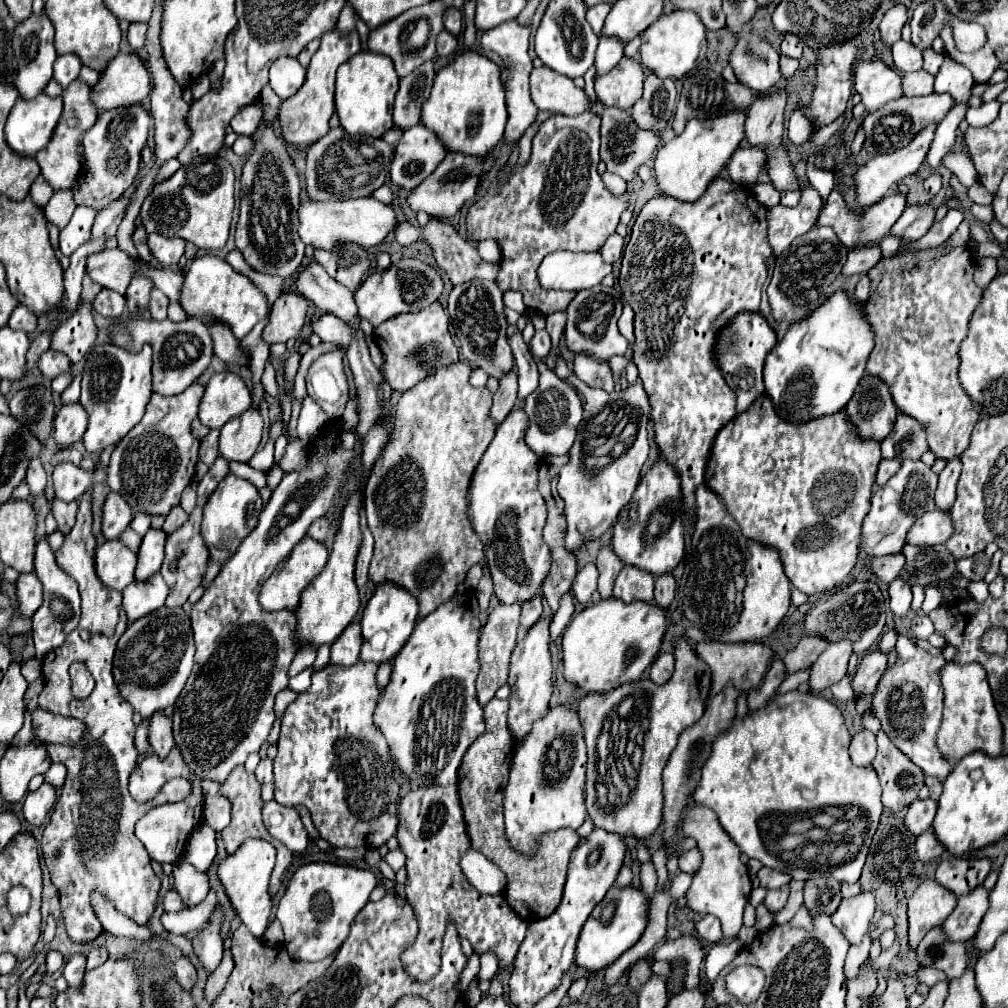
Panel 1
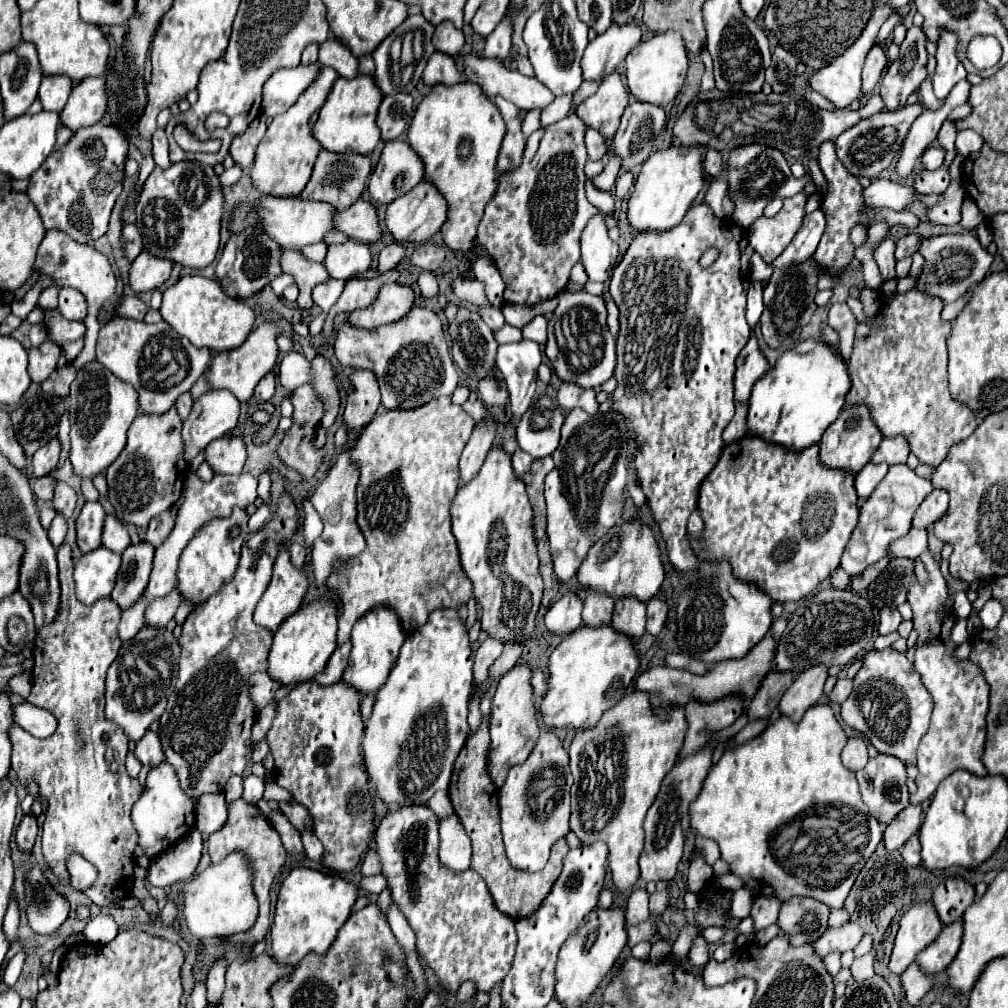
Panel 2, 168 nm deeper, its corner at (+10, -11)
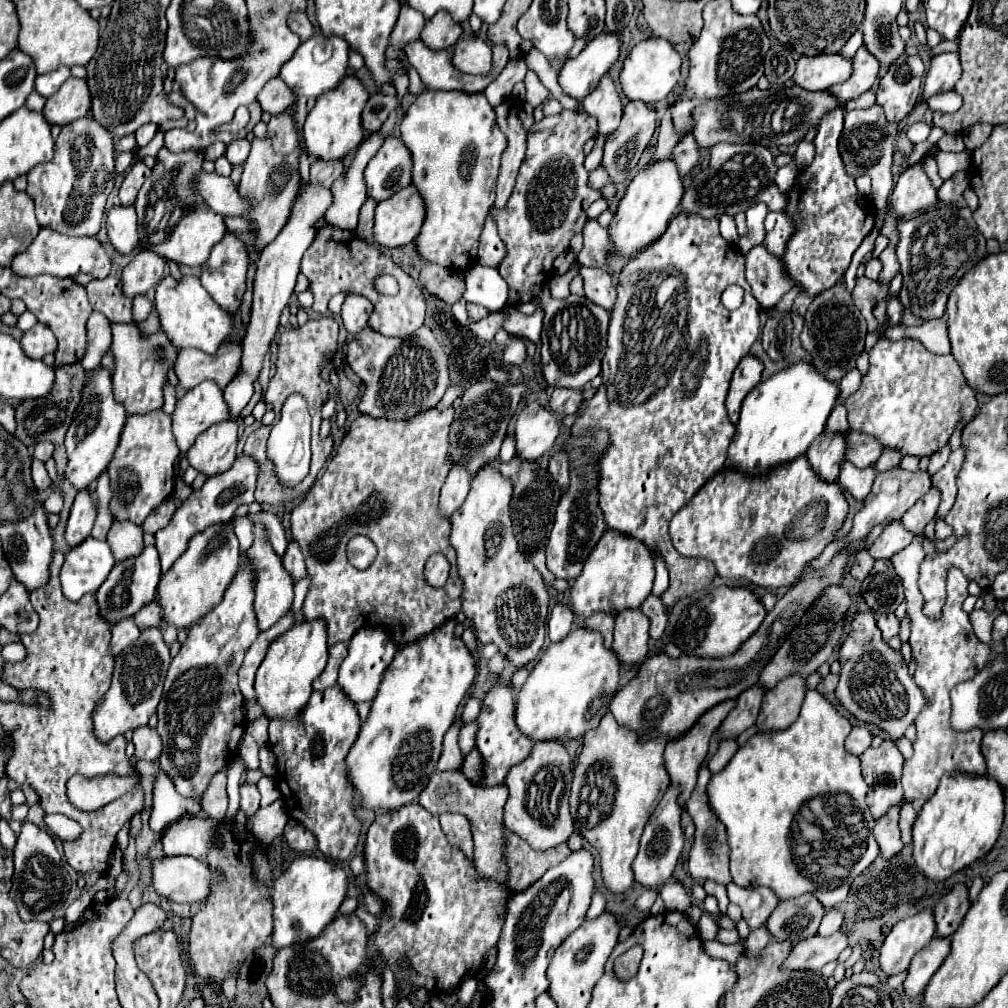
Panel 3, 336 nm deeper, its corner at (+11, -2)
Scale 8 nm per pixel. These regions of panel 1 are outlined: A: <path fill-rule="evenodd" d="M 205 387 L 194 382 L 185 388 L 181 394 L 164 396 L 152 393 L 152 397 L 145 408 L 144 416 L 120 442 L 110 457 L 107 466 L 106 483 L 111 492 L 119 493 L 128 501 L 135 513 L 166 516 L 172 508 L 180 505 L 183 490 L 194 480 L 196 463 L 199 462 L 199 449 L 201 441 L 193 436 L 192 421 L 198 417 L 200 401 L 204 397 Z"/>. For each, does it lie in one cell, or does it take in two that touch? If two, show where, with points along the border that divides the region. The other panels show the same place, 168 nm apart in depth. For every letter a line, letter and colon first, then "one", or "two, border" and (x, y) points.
A: one

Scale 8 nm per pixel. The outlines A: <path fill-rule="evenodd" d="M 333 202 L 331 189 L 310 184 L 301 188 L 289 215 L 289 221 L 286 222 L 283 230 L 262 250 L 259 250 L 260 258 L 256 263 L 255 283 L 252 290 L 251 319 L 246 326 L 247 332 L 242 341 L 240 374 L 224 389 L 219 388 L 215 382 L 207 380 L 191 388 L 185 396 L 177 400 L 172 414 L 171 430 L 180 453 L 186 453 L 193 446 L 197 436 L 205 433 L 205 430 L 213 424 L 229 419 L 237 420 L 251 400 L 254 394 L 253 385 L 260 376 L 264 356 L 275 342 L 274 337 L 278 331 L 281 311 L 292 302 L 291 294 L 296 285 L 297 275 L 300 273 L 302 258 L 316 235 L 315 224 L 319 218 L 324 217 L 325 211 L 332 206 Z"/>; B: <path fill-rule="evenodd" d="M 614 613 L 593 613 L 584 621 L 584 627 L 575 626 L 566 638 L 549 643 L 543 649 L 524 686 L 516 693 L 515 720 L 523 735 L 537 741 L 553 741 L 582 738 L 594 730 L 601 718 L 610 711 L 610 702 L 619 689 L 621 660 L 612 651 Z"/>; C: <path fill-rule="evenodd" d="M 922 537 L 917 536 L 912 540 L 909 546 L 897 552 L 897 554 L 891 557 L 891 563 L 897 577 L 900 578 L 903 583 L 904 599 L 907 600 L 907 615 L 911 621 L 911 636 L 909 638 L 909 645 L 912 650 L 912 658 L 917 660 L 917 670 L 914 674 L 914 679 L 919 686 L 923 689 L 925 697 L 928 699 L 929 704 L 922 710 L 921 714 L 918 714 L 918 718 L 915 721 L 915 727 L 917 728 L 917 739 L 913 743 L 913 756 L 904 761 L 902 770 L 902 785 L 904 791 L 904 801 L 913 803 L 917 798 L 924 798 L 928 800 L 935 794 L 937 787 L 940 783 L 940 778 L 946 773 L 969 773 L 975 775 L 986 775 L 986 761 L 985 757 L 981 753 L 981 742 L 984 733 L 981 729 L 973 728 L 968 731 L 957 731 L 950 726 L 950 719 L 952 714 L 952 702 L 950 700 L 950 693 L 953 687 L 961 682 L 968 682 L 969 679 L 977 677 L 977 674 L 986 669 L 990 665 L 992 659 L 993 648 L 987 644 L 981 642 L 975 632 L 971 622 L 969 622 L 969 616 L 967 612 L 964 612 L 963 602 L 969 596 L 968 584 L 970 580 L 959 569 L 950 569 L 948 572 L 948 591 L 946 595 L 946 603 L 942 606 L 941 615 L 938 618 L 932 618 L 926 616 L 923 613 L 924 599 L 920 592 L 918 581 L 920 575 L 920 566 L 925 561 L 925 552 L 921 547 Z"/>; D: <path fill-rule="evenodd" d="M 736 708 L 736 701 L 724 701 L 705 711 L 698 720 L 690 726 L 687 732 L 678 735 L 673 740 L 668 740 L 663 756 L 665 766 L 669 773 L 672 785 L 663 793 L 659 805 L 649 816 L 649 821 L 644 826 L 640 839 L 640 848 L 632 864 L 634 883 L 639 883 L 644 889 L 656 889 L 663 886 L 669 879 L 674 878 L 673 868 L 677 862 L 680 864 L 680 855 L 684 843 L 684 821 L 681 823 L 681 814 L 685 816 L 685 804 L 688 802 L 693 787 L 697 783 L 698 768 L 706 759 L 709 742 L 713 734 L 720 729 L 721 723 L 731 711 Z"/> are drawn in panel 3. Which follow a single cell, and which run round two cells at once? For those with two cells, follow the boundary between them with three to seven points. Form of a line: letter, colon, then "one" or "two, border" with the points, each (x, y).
A: two, border (224, 389), (224, 401), (228, 407), (230, 418)
B: two, border (584, 627), (595, 629), (601, 635), (603, 643), (611, 649)
C: one
D: two, border (672, 785), (677, 784), (681, 788), (679, 803), (683, 807)

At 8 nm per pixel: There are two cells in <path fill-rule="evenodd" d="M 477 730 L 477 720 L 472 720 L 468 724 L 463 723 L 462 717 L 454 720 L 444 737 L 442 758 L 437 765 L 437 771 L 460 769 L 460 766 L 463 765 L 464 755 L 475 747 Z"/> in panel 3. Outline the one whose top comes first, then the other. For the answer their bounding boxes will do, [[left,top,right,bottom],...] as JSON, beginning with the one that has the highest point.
[[437,717,464,772],[459,720,478,755]]

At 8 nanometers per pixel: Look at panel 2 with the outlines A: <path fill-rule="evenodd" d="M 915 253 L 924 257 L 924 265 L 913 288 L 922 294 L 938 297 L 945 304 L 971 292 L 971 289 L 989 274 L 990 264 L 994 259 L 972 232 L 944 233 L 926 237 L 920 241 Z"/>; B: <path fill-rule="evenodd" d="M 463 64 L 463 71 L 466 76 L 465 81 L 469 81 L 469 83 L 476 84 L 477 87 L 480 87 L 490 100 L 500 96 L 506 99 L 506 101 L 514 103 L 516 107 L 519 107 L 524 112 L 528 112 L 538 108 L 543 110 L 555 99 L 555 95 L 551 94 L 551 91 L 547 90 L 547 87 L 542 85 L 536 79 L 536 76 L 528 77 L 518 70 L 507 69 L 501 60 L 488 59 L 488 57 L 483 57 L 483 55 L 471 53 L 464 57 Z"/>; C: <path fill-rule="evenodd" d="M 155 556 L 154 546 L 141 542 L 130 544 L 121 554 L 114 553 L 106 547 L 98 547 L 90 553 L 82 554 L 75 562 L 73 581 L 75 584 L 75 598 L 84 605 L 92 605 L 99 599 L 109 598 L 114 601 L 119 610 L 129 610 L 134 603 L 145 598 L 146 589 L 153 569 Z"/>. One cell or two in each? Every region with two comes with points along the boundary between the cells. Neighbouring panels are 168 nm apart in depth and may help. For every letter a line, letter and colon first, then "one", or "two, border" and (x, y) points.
A: one
B: one
C: two, border (121, 554), (120, 566), (109, 597)

